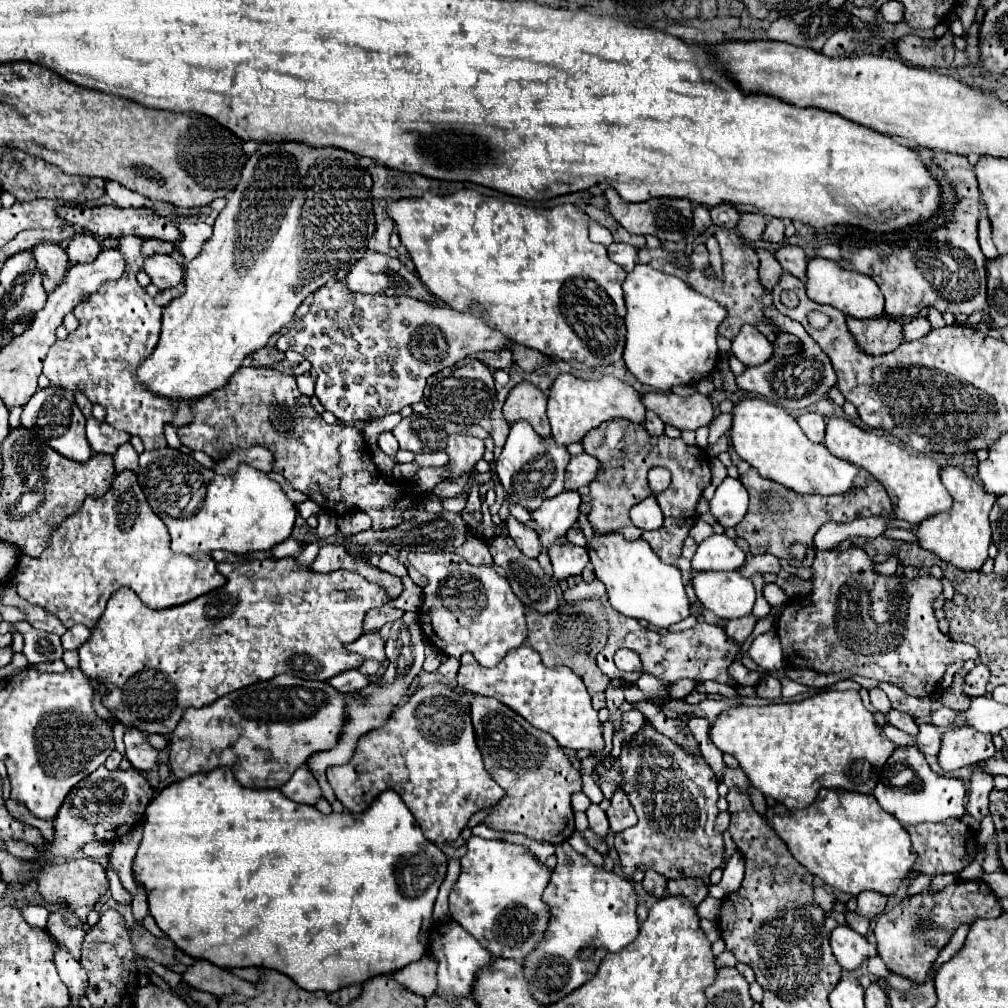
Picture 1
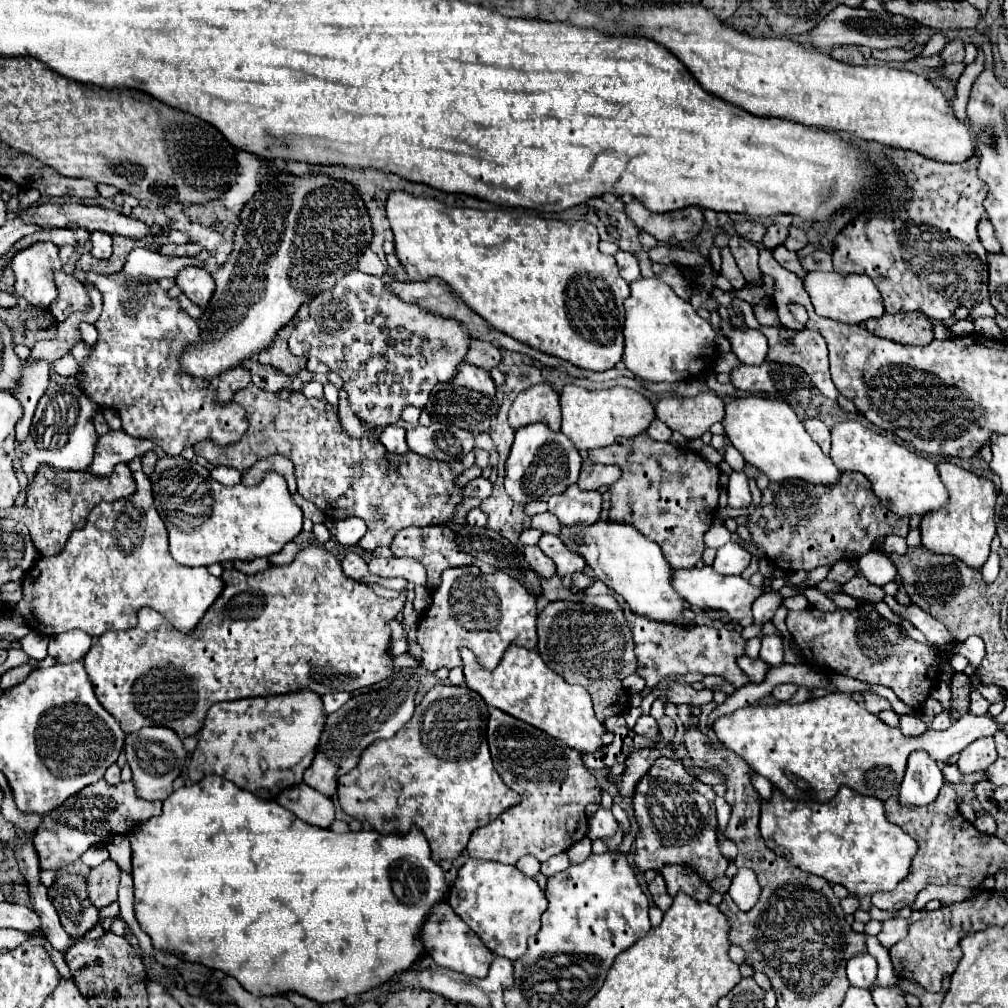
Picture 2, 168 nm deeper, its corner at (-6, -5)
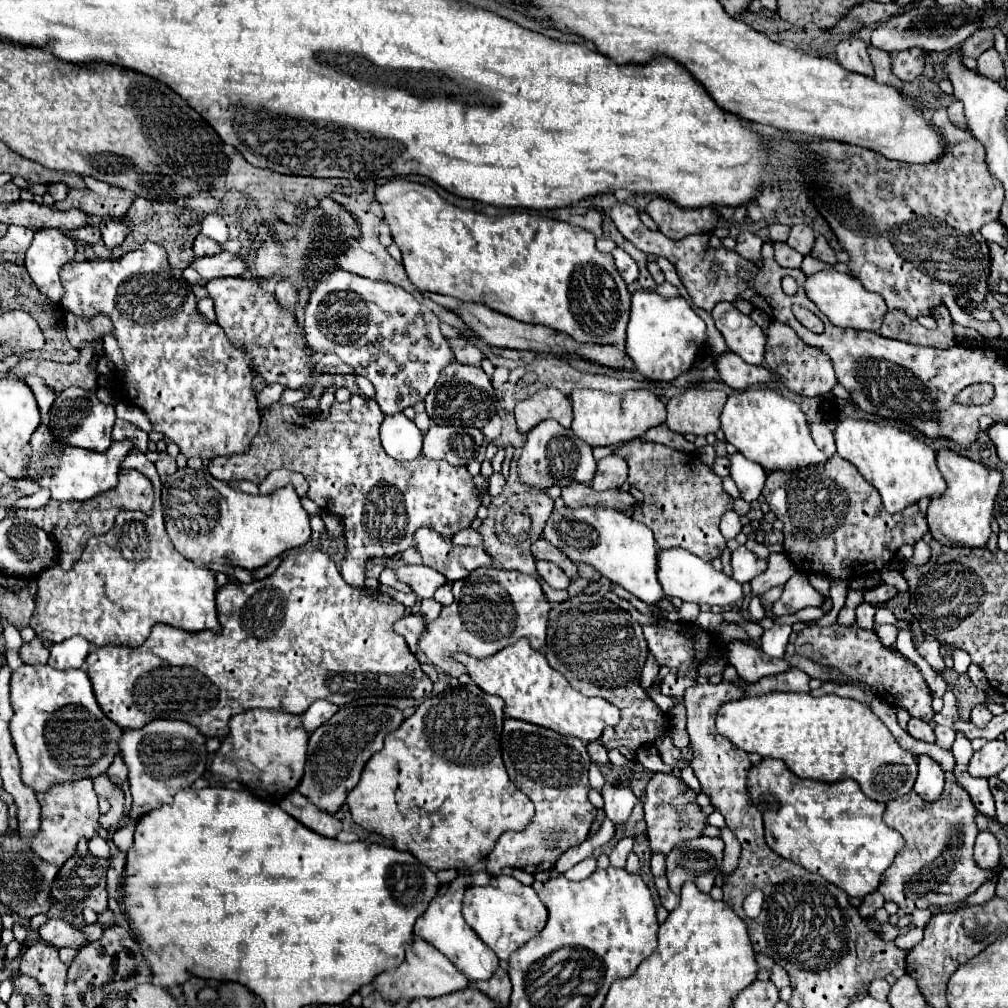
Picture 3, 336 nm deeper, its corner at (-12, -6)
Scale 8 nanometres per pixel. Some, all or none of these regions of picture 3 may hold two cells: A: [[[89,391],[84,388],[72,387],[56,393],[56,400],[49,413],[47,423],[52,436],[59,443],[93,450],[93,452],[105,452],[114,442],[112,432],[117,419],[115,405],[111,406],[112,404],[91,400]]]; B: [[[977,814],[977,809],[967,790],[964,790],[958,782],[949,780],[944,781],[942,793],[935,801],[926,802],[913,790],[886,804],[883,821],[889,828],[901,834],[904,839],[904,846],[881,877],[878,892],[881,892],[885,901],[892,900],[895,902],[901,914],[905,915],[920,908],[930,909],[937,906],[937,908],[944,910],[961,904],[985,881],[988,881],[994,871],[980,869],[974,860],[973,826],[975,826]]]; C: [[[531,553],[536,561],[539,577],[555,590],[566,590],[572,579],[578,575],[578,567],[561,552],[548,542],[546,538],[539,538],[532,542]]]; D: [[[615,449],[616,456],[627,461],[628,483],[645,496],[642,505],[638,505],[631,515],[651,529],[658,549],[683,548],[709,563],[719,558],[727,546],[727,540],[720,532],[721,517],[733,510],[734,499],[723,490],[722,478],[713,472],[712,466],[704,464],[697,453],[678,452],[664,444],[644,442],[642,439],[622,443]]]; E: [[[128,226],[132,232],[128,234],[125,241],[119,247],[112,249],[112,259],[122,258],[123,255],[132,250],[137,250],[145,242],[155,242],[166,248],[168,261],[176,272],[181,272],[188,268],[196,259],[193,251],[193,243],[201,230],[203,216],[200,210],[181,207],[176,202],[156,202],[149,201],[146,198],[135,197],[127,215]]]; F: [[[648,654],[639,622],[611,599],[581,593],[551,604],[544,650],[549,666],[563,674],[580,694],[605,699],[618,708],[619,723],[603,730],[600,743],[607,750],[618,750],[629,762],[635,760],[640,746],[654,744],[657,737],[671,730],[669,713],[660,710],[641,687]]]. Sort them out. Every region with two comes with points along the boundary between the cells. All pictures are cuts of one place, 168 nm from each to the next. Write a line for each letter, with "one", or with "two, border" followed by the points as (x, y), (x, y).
A: one
B: one
C: two, border (536, 561), (545, 560), (555, 563), (571, 579)
D: one
E: one
F: one

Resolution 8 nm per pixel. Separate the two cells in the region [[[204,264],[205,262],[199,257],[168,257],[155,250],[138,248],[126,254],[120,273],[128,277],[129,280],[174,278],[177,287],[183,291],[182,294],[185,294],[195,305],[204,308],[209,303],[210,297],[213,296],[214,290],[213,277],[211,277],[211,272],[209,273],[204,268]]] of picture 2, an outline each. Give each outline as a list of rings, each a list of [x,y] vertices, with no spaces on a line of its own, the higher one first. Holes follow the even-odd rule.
[[[138,248],[126,254],[120,273],[129,280],[160,280],[174,278],[178,269],[183,269],[183,267],[205,267],[204,264],[205,262],[199,257],[168,257],[155,250]]]
[[[186,266],[178,269],[174,277],[177,287],[181,289],[195,305],[204,308],[213,296],[214,282],[211,272],[204,267]]]

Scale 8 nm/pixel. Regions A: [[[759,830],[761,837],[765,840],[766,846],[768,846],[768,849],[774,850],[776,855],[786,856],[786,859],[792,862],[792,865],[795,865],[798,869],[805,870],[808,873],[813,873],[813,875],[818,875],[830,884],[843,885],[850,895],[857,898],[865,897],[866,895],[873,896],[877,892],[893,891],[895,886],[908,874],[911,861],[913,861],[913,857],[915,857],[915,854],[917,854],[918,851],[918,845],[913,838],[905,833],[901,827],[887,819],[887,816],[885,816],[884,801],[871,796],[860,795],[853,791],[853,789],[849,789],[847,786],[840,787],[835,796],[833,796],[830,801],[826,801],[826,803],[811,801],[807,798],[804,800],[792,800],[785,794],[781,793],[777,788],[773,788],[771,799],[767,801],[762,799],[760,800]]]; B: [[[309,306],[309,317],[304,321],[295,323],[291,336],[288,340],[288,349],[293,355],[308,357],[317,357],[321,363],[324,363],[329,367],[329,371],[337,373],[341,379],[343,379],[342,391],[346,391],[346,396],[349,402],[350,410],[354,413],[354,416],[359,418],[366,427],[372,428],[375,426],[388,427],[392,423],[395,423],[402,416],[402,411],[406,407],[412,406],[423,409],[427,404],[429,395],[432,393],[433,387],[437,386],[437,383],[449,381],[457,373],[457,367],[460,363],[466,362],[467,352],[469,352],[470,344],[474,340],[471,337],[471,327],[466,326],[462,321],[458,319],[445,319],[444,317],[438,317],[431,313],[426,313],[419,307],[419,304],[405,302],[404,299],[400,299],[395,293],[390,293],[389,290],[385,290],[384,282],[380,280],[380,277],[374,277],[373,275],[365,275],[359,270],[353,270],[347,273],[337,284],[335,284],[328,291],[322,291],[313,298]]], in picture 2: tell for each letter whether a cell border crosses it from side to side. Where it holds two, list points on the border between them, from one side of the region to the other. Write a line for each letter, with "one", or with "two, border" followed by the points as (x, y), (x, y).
A: one
B: one

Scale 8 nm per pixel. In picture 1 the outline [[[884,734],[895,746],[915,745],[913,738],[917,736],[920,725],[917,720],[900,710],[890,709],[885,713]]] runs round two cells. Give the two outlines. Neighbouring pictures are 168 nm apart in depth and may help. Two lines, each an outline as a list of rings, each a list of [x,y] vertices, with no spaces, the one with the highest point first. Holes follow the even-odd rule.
[[[892,708],[885,714],[888,722],[895,726],[895,728],[903,730],[903,732],[906,732],[913,737],[917,736],[920,725],[917,723],[916,719],[912,718],[912,716],[909,716],[909,714],[905,714],[900,710],[895,710]]]
[[[885,717],[885,726],[883,726],[884,734],[895,744],[895,746],[910,746],[915,745],[913,742],[913,736],[895,728],[892,724],[888,722],[888,719]]]

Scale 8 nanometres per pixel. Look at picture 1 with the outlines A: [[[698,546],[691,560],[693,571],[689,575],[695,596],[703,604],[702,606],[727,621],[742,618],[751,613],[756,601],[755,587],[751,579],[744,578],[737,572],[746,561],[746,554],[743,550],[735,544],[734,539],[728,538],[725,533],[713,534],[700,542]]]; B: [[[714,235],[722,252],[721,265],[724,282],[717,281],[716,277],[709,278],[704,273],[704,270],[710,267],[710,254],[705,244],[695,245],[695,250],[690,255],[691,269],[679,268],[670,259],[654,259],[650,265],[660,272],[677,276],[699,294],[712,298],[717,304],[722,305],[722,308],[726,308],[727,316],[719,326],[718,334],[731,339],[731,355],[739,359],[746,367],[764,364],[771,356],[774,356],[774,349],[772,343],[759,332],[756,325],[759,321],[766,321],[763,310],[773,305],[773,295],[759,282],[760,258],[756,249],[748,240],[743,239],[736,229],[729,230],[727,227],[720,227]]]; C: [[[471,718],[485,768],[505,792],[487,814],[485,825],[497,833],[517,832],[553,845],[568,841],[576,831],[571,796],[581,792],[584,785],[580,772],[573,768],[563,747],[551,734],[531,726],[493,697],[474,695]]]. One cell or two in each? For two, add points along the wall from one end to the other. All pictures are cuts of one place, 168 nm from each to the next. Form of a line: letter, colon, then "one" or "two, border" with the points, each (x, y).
A: two, border (737, 570), (715, 570), (693, 571)
B: two, border (755, 326), (750, 323), (744, 324), (732, 339)
C: one

